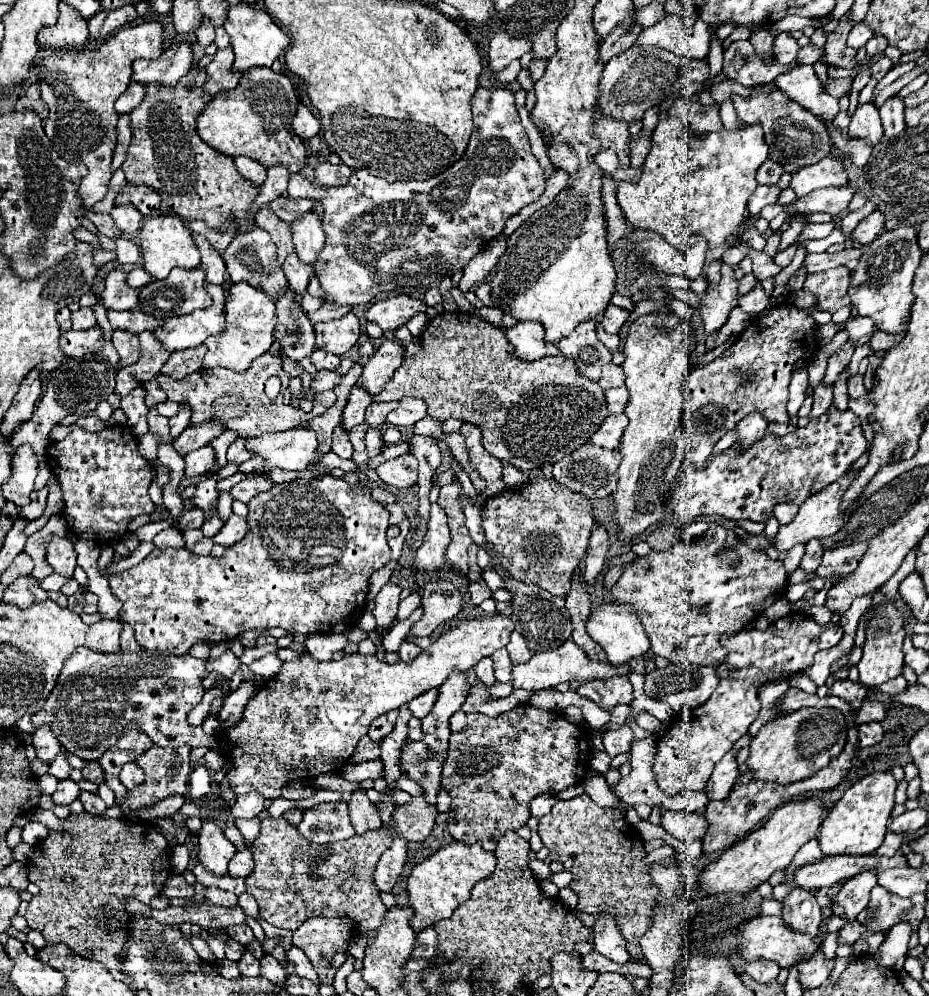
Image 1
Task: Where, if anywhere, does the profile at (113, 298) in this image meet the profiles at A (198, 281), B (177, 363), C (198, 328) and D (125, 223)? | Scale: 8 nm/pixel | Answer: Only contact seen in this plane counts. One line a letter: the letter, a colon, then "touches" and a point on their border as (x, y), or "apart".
A: touches (138, 298)
B: apart
C: apart
D: apart

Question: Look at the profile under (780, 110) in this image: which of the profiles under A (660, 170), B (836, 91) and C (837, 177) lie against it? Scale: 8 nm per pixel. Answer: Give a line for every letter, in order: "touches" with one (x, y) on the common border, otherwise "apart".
A: touches (764, 140)
B: apart
C: touches (816, 162)

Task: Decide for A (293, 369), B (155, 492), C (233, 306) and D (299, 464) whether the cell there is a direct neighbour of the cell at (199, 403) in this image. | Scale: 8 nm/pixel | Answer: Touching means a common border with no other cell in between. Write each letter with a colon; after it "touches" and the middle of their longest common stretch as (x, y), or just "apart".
A: touches (283, 368)
B: apart
C: touches (236, 370)
D: touches (275, 431)

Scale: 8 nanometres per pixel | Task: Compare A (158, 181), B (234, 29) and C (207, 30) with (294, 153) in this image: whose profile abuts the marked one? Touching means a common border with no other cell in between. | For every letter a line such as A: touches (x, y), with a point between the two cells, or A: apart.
A: touches (203, 140)
B: touches (255, 67)
C: apart

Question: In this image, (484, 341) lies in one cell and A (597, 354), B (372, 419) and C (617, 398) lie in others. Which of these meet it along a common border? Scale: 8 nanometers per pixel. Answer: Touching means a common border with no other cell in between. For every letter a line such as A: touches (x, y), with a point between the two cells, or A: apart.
A: touches (577, 368)
B: touches (386, 402)
C: touches (606, 402)

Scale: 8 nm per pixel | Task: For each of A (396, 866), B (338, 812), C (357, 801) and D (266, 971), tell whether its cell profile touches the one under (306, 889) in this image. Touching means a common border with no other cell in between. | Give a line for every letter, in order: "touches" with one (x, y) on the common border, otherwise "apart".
A: touches (381, 856)
B: touches (317, 842)
C: touches (370, 830)
D: apart

